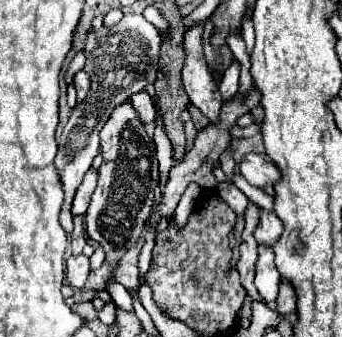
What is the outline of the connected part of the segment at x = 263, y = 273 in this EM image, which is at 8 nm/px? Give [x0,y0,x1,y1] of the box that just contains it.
[255,245,279,303]

